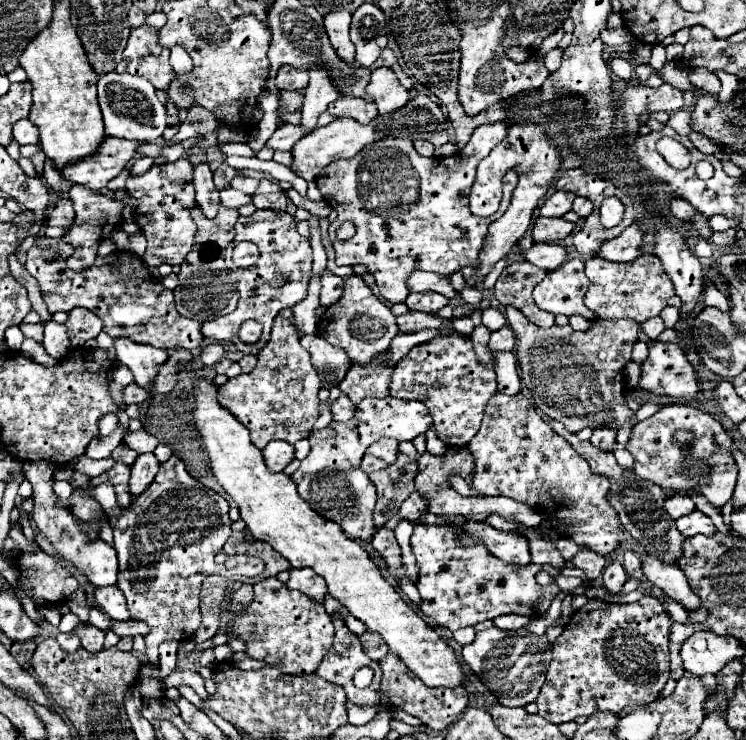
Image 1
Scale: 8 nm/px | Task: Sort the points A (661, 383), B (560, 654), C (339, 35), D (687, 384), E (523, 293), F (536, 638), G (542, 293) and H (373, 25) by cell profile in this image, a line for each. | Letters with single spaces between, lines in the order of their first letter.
A D
B
C
E
F
G
H

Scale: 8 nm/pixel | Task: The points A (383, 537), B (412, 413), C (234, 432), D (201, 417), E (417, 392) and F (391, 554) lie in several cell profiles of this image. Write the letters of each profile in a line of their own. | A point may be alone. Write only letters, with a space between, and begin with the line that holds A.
A F
B
C D
E

